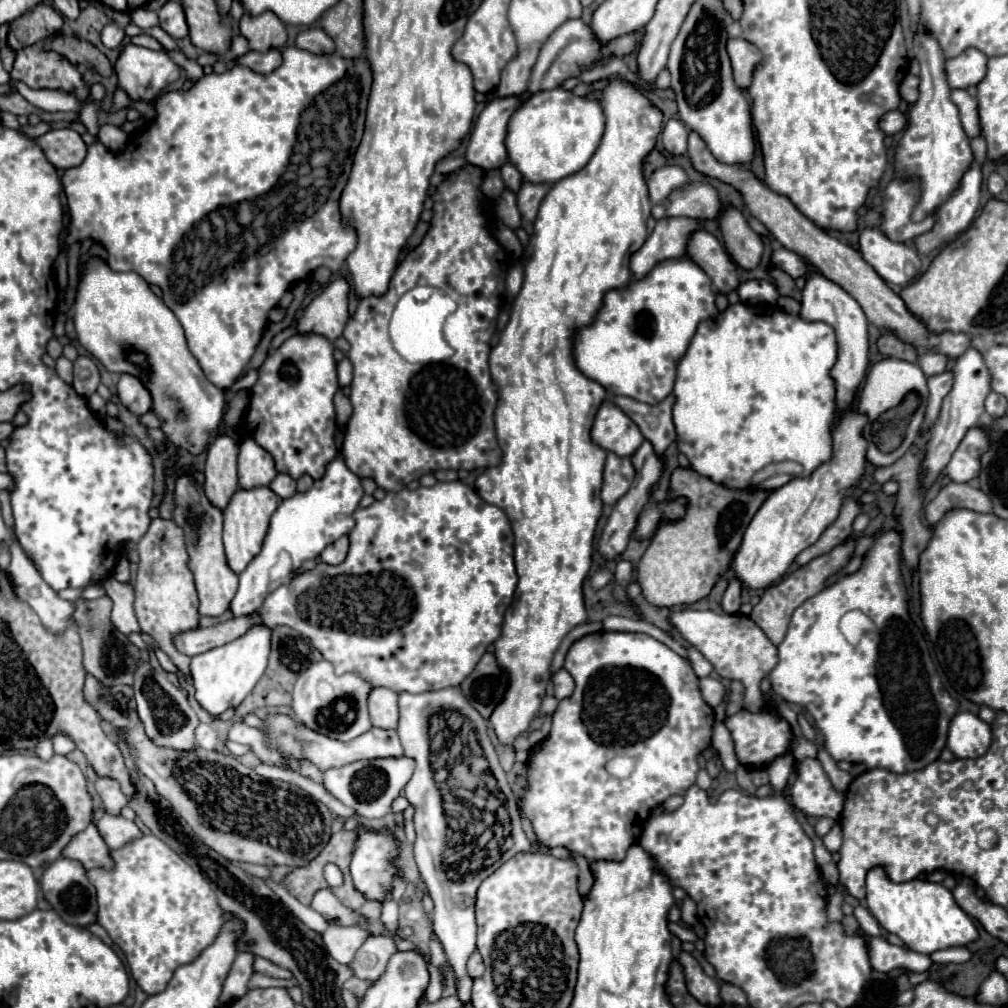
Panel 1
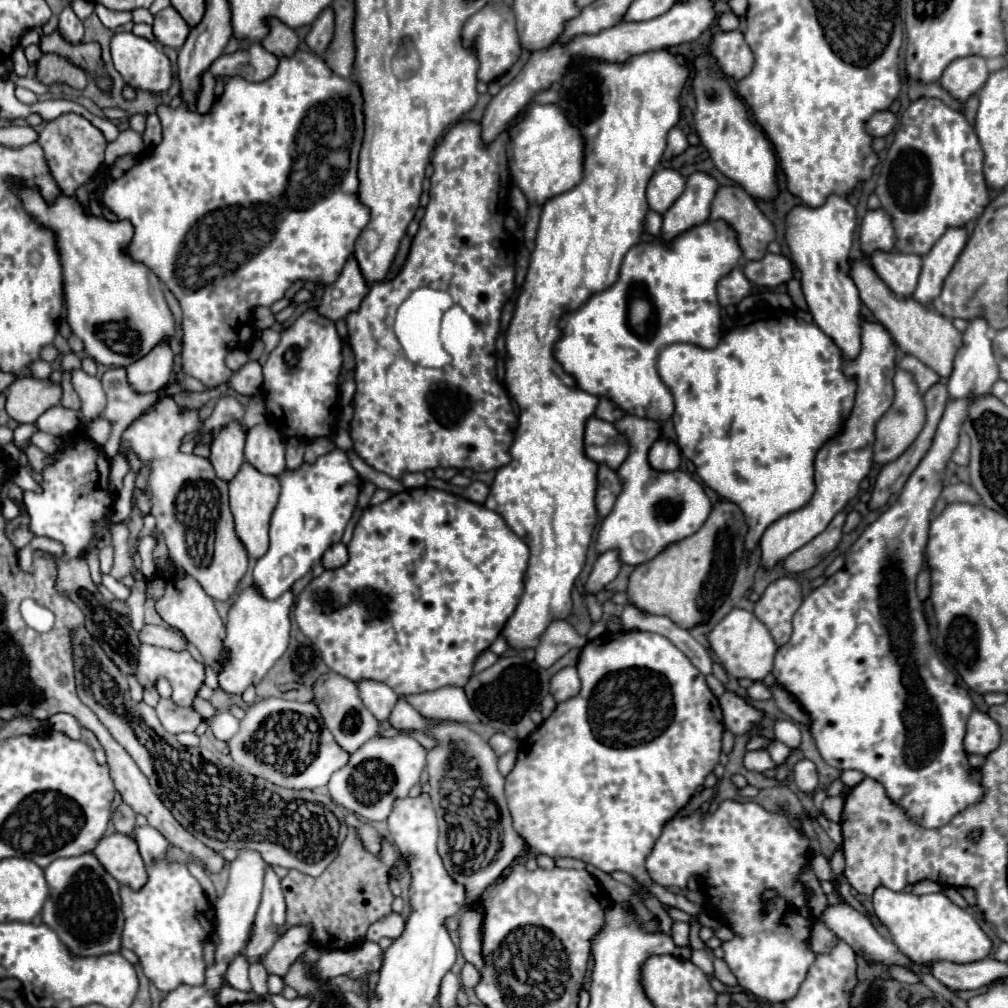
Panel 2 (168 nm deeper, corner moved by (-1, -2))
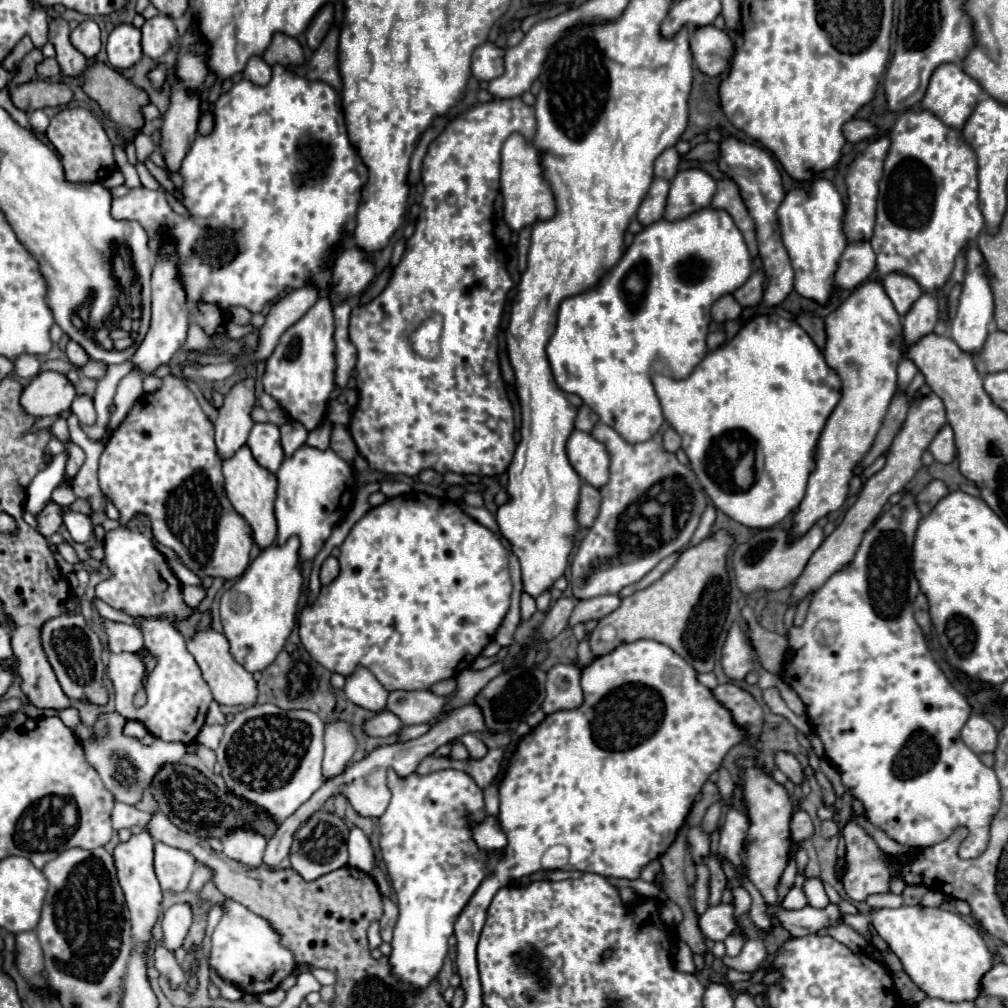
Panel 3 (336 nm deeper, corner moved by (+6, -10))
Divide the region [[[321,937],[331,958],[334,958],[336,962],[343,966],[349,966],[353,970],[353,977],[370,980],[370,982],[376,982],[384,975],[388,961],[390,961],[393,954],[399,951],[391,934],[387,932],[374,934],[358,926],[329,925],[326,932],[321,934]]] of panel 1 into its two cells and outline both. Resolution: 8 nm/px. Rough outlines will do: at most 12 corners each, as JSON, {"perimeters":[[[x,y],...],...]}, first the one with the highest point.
{"perimeters":[[[329,925],[321,937],[330,957],[350,966],[369,936],[358,926]],[[387,932],[369,933],[350,963],[376,982],[399,951]]]}

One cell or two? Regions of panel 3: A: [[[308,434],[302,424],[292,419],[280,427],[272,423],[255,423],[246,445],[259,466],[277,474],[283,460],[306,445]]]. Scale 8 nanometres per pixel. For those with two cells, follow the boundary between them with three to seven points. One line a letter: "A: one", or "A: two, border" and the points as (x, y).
A: two, border (279, 427), (280, 444), (285, 457)

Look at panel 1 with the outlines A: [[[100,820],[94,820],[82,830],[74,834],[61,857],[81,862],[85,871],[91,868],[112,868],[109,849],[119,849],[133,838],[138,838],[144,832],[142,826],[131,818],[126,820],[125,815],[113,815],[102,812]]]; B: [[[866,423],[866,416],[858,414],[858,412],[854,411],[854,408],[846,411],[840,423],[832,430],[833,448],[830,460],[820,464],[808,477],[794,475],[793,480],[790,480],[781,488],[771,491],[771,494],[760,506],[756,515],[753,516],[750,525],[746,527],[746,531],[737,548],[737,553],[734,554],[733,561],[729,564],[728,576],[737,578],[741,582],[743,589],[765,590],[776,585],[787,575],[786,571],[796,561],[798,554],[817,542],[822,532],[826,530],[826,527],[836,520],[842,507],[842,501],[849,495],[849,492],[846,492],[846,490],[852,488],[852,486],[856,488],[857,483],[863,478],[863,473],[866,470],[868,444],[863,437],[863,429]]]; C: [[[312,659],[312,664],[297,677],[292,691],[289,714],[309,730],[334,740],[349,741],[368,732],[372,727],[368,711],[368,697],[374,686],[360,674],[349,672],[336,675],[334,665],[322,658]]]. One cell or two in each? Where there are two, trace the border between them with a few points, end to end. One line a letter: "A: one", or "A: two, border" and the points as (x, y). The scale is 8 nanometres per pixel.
A: two, border (94, 821), (97, 831), (109, 848)
B: one
C: one

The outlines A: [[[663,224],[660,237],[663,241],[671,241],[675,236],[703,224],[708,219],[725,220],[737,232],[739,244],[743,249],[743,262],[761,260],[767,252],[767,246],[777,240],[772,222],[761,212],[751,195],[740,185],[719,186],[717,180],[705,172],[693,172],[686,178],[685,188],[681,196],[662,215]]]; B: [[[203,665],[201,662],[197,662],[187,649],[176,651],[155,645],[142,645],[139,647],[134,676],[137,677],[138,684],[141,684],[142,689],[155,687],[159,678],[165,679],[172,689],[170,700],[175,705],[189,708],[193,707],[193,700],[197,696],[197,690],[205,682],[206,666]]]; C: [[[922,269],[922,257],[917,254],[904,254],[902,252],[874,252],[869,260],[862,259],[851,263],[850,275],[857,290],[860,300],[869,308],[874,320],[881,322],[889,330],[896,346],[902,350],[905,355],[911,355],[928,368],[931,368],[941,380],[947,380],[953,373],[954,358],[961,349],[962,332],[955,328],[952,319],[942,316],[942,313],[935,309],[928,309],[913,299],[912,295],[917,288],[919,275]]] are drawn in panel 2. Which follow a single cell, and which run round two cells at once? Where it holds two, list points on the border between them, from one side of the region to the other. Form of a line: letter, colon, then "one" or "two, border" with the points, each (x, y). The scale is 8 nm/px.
A: two, border (720, 186), (710, 202), (710, 218)
B: one
C: two, border (869, 260), (868, 262), (876, 275), (895, 296), (898, 298), (911, 297)

